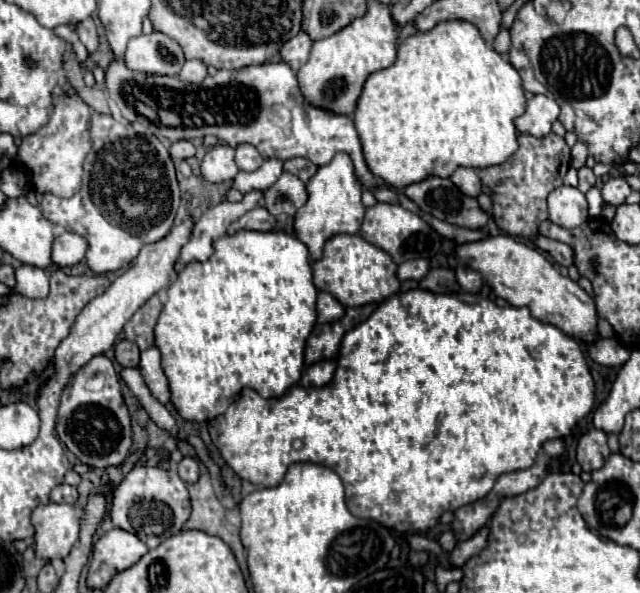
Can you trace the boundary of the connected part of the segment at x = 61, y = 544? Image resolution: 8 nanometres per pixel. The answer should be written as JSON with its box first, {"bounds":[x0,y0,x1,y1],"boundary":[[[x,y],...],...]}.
{"bounds":[31,503,81,559],"boundary":[[[67,503],[39,505],[31,513],[35,529],[35,555],[39,559],[65,559],[79,537],[81,511]]]}

